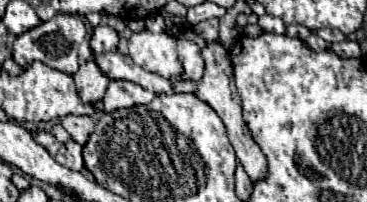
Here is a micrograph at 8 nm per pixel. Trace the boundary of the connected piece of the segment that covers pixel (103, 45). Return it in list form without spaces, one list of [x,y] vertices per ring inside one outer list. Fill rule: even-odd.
[[[108,25],[94,27],[92,39],[90,39],[90,47],[92,47],[94,53],[116,51],[116,47],[118,47],[118,33],[112,27],[108,27]]]

